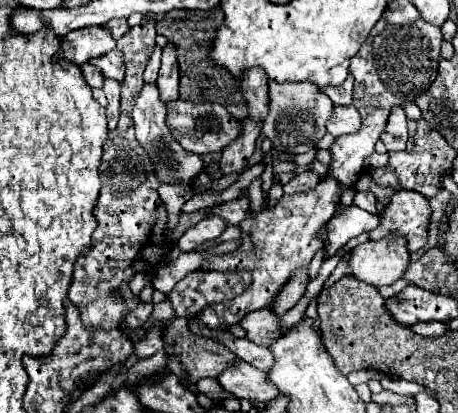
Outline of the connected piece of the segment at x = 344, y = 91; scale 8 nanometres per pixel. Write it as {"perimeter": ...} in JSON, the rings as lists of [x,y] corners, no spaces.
{"perimeter":[[[350,75],[342,85],[338,85],[338,89],[324,89],[324,93],[332,99],[334,105],[350,105],[352,103],[352,85],[354,85],[354,77]]]}

